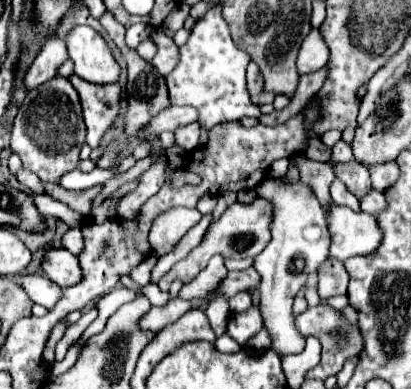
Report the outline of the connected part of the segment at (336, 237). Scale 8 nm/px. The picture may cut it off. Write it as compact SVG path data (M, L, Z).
M335 203L329 205L329 233L329 257L337 261L373 253L383 237L373 215L365 215L363 211L353 211Z

